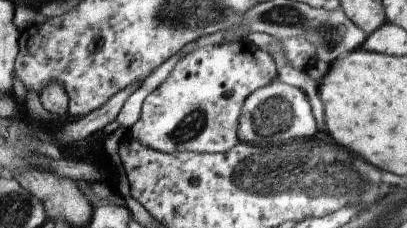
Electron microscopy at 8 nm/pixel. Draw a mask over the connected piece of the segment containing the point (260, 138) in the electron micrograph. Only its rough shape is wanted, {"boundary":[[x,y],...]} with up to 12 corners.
{"boundary":[[280,80],[246,99],[240,142],[314,138],[301,89]]}

